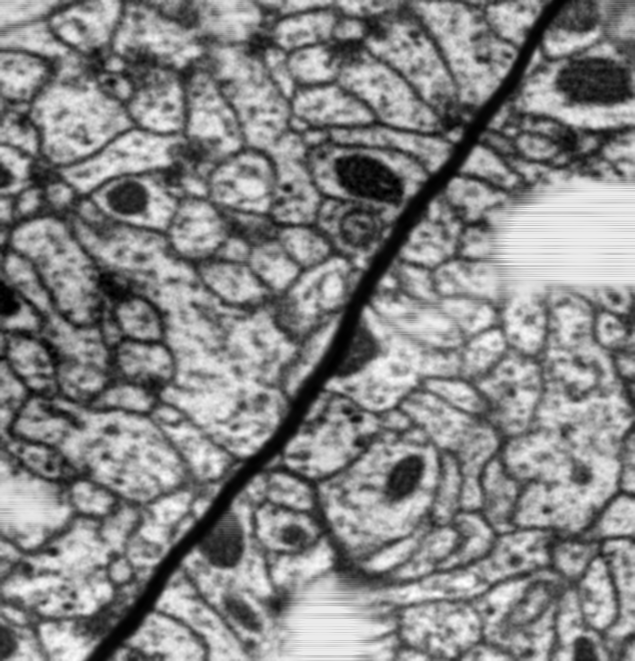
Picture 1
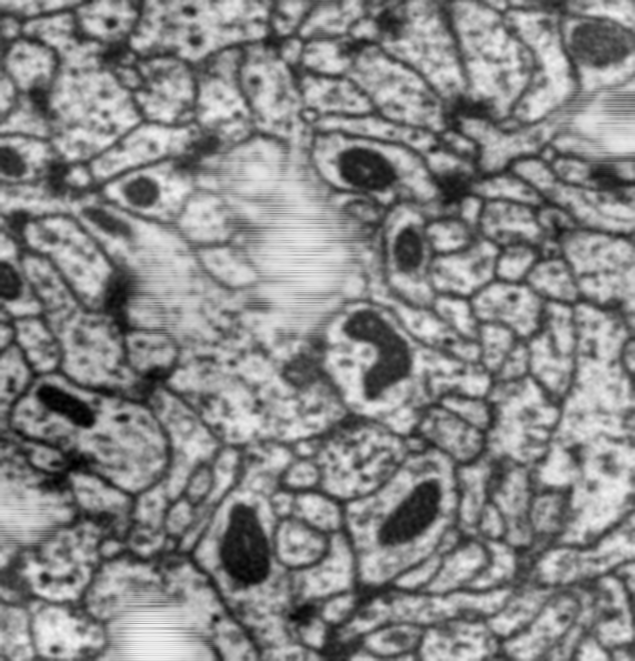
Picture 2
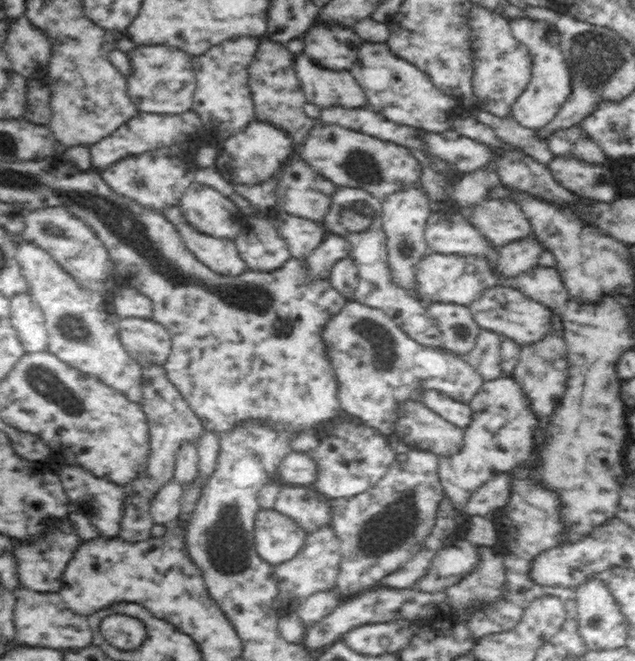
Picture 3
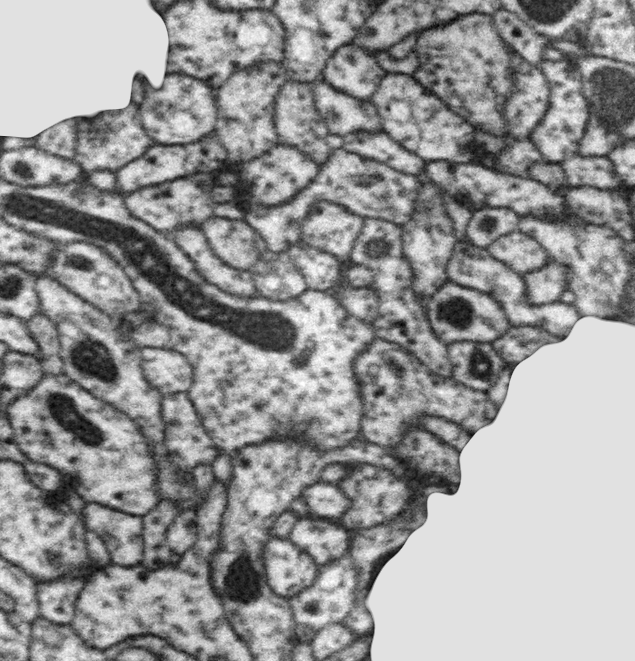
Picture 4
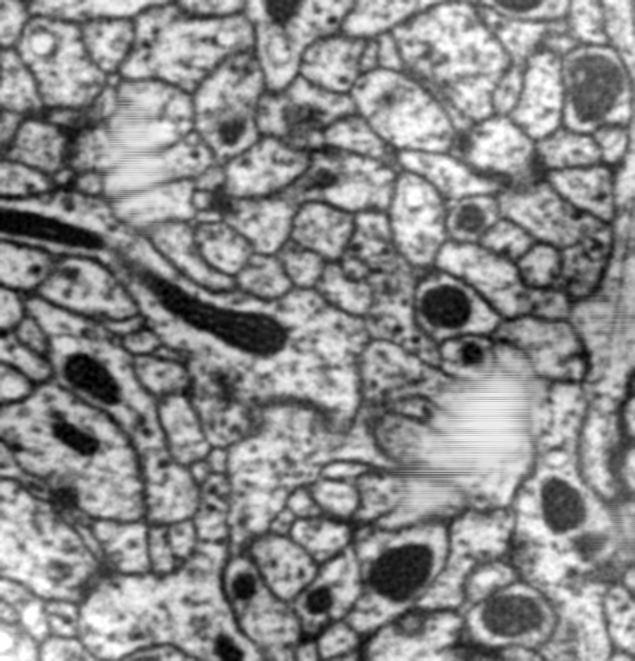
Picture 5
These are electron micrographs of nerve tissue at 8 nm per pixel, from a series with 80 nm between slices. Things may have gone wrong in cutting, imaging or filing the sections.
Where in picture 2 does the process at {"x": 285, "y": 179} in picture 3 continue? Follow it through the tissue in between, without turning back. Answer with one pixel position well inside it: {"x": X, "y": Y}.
{"x": 266, "y": 80}

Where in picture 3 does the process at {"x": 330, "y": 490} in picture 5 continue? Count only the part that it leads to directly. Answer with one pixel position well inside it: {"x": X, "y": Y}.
{"x": 296, "y": 468}

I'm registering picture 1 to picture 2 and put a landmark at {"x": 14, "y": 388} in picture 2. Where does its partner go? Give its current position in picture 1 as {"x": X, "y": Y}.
{"x": 7, "y": 398}

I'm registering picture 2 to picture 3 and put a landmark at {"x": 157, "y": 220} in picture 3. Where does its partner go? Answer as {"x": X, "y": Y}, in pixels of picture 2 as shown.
{"x": 161, "y": 229}

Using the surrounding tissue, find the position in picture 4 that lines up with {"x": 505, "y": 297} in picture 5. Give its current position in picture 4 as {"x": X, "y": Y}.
{"x": 516, "y": 308}

